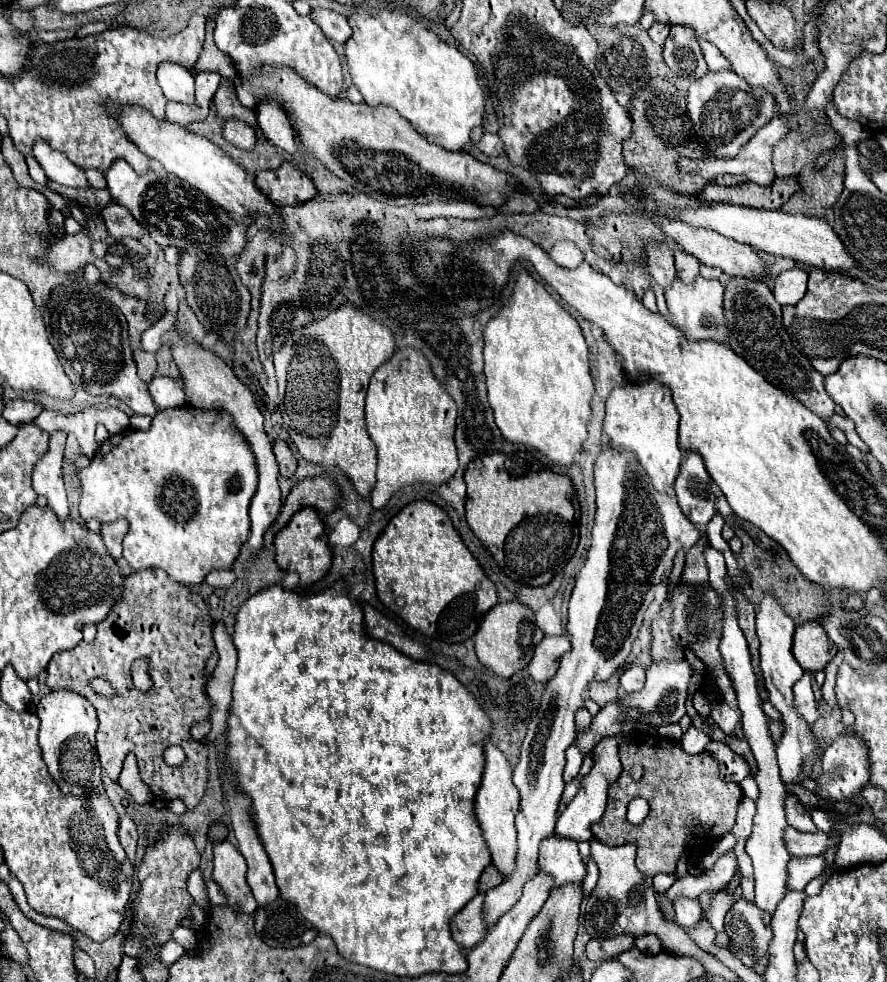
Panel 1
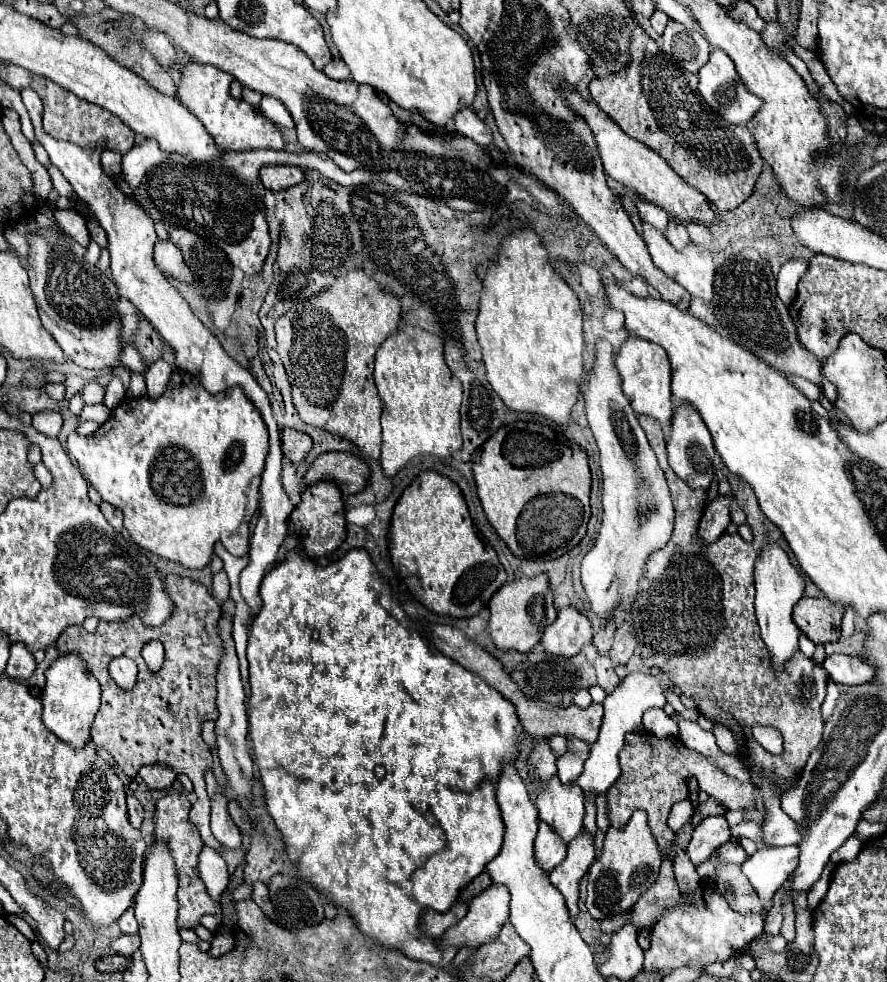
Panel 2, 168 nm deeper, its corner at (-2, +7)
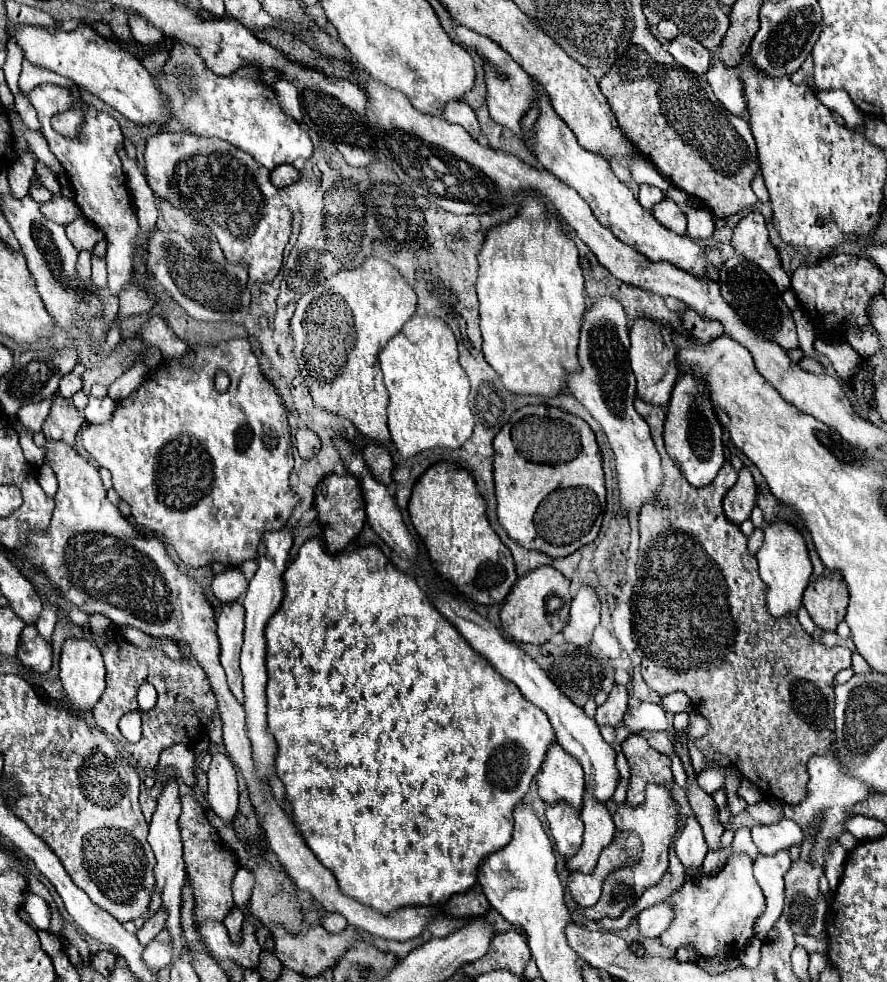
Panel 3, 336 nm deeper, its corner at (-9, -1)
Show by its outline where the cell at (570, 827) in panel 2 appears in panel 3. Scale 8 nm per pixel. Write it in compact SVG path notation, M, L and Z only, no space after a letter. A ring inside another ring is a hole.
M558 742L546 750L546 762L542 762L538 774L538 794L546 804L564 800L576 810L582 808L582 766Z

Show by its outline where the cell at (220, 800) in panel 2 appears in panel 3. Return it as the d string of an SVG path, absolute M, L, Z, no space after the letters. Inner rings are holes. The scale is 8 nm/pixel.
M214 750L212 754L208 768L208 802L220 818L232 824L238 810L238 786L234 762L224 750Z

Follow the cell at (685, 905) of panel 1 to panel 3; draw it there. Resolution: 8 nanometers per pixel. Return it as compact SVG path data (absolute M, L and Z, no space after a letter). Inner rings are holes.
M690 816L684 824L684 830L678 834L678 838L674 840L674 850L676 856L680 858L680 862L688 868L688 866L702 866L704 856L708 854L708 844L704 840L702 834L702 826L698 824L696 816Z

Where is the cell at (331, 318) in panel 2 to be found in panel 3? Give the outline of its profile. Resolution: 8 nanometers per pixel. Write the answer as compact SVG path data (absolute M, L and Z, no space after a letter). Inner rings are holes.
M370 256L358 268L338 270L336 274L316 284L298 300L292 318L292 334L296 344L294 354L298 364L302 366L302 374L306 376L314 402L320 404L324 410L352 420L352 424L362 434L370 436L378 444L386 444L390 440L390 432L386 426L388 392L384 388L378 354L388 344L388 340L398 334L402 326L414 316L416 302L416 292L408 284L408 280L388 262Z

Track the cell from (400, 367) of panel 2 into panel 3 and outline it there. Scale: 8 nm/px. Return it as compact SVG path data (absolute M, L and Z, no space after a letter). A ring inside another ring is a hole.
M414 316L380 350L380 366L388 388L388 428L402 458L426 448L460 448L474 428L468 394L470 382L458 362L454 332L440 318Z

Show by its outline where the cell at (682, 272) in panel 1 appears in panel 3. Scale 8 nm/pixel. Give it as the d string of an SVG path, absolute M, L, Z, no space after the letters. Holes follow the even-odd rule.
M664 198L662 202L658 202L654 206L652 214L662 226L666 226L666 228L670 228L670 230L674 230L678 234L686 232L686 216L682 214L682 210L672 200Z

